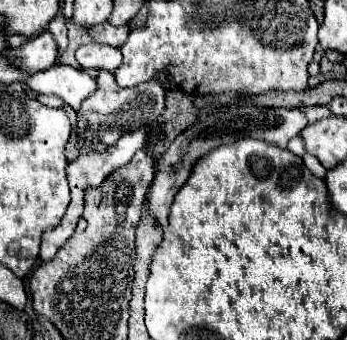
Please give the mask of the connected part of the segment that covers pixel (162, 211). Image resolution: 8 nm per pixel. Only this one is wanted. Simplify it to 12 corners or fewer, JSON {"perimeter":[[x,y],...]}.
{"perimeter":[[234,107],[204,115],[158,163],[150,211],[166,229],[194,163],[238,137],[286,147],[300,109]]}

